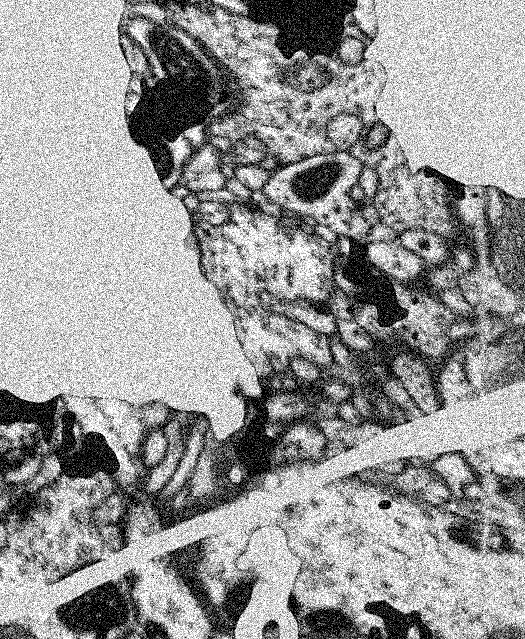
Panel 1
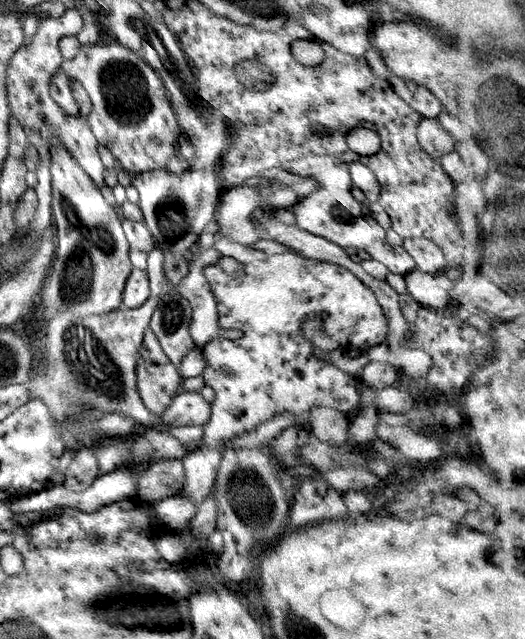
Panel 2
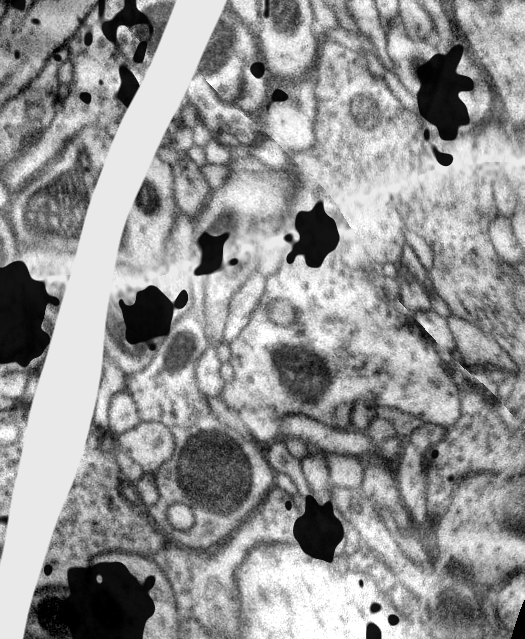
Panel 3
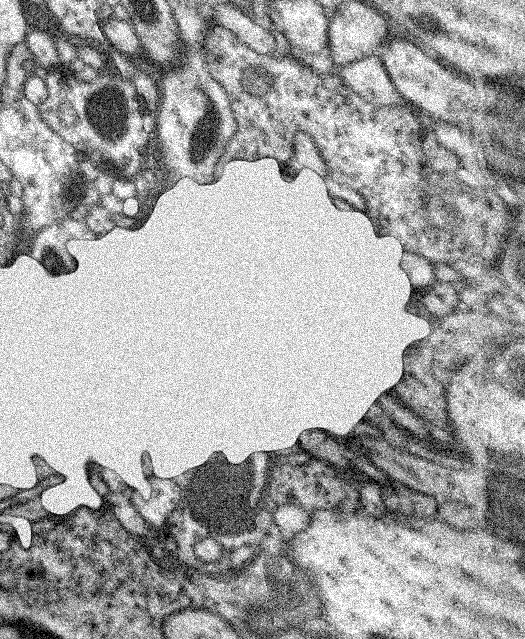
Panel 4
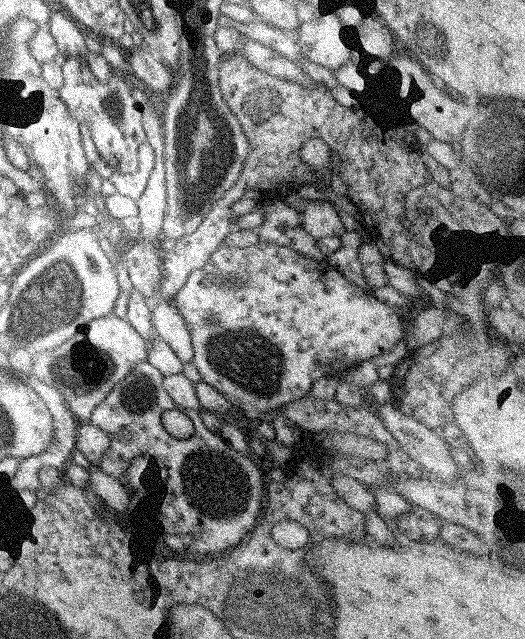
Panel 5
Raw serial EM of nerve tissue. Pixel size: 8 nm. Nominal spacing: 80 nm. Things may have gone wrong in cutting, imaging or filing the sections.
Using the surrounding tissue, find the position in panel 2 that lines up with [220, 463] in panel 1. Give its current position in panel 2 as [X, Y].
[246, 496]

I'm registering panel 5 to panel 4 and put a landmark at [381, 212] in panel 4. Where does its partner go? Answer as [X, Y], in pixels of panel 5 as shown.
[380, 220]

